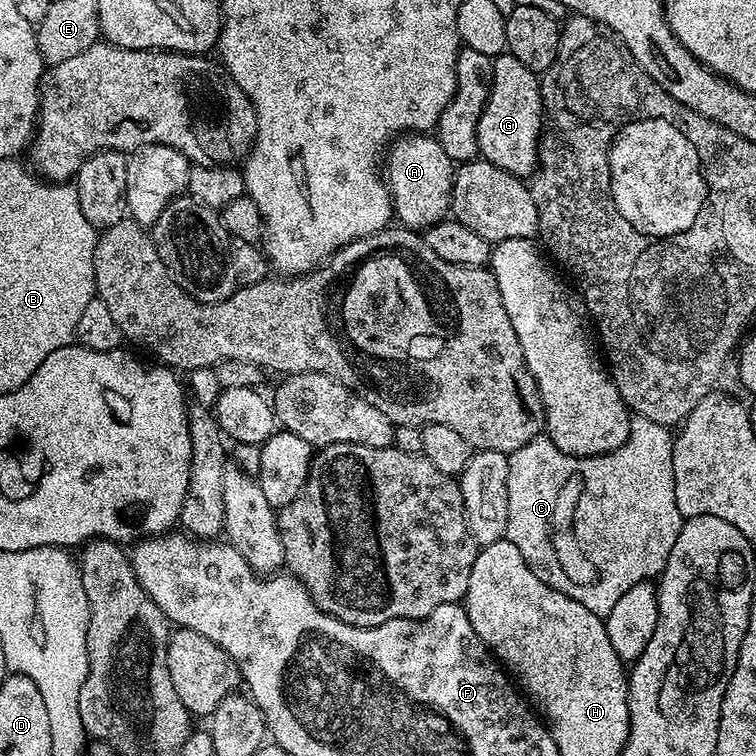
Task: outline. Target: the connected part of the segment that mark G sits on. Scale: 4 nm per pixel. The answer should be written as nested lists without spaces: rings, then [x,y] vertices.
[[[501,54],[492,62],[492,88],[488,92],[486,110],[478,120],[480,156],[494,166],[521,178],[535,173],[540,158],[540,142],[544,123],[544,103],[540,97],[540,80],[518,58]]]

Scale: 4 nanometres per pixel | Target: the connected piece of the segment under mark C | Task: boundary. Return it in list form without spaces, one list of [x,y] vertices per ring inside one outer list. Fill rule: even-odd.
[[[633,415],[628,441],[622,446],[618,446],[618,450],[607,452],[601,456],[566,458],[566,453],[558,450],[558,446],[554,446],[554,442],[544,434],[534,437],[529,444],[510,453],[508,456],[508,530],[510,538],[514,542],[514,546],[518,546],[518,554],[522,554],[522,558],[526,558],[530,570],[534,570],[534,574],[538,574],[538,578],[542,578],[542,582],[546,582],[546,586],[554,586],[554,590],[566,594],[566,598],[574,598],[574,602],[582,602],[582,606],[586,606],[586,610],[603,618],[610,614],[610,610],[614,610],[614,602],[618,602],[618,598],[622,598],[622,594],[626,594],[626,590],[630,590],[630,586],[643,580],[651,581],[653,578],[659,577],[660,571],[664,569],[670,558],[670,550],[674,550],[674,542],[678,539],[680,528],[685,522],[685,517],[681,516],[678,508],[674,508],[674,501],[676,501],[674,498],[674,472],[670,472],[673,439],[673,433],[665,425],[650,422],[650,418]]]

